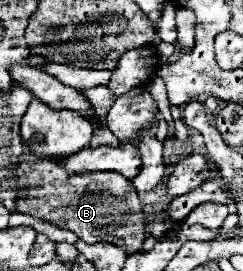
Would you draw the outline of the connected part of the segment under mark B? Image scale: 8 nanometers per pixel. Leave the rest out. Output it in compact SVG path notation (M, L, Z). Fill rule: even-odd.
M26 149L20 157L18 183L22 187L22 195L16 203L20 213L50 221L60 229L70 229L86 243L106 241L122 247L124 251L142 249L146 239L146 213L142 211L142 203L130 179L124 179L112 171L66 175L54 159L36 157Z

